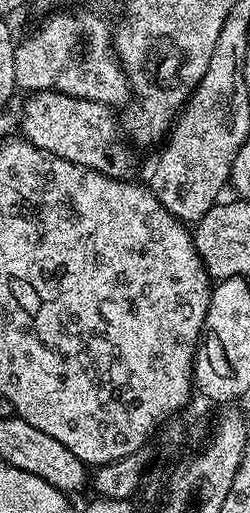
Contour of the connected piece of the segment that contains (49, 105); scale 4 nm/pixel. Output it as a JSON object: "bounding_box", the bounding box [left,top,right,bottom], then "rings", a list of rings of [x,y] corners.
{"bounding_box":[18,92,133,179],"rings":[[[53,92],[34,93],[27,100],[24,110],[18,113],[18,129],[24,132],[21,133],[23,140],[52,157],[78,163],[107,177],[128,179],[133,176],[132,157],[124,150],[117,118],[109,106]]]}

